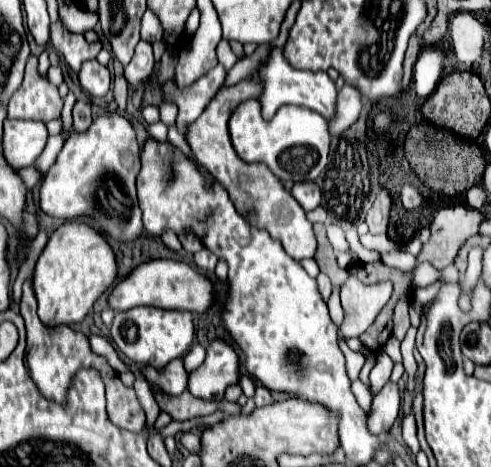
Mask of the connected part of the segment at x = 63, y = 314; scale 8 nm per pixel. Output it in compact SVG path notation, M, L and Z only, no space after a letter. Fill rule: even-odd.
M66 222L58 226L43 249L32 276L32 288L38 298L38 316L42 324L70 326L84 320L96 298L116 280L116 258L100 232L84 222Z

